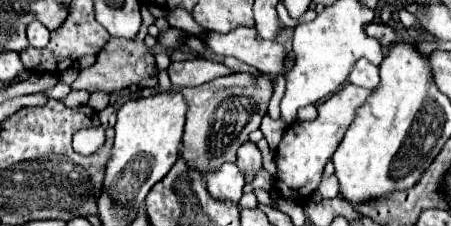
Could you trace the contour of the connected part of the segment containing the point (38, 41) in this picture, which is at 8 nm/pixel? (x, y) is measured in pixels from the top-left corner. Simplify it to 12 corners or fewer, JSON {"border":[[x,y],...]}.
{"border":[[30,23],[28,41],[32,47],[44,49],[50,31],[42,23]]}

